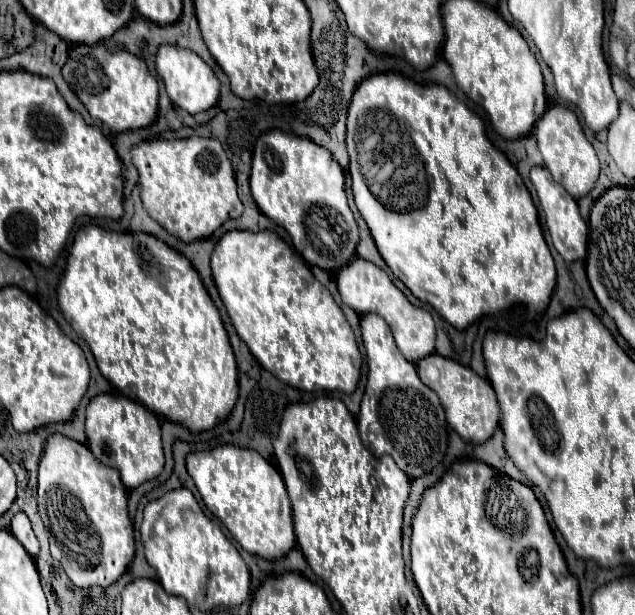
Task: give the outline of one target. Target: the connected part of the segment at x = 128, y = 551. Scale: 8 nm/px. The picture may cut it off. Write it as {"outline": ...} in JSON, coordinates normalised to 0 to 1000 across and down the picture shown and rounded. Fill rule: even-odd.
{"outline":[[[96,706],[74,712],[61,751],[61,836],[77,868],[80,904],[124,956],[175,953],[213,904],[200,800],[184,764],[162,758],[134,722]]]}

